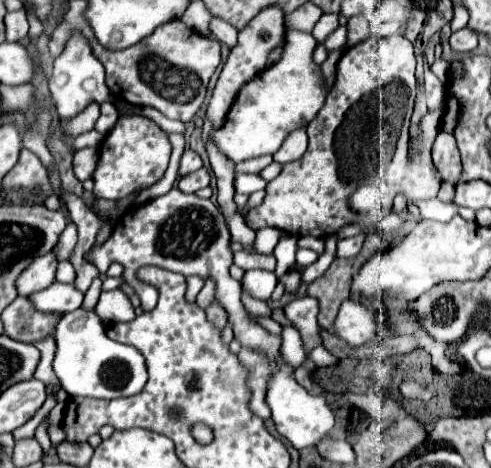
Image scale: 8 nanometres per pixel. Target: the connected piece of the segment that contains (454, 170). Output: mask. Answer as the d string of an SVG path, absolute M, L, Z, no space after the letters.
M438 132L438 138L432 146L432 158L436 160L436 166L440 168L442 176L446 178L446 184L452 184L460 174L460 154L456 148L456 142L450 134Z

